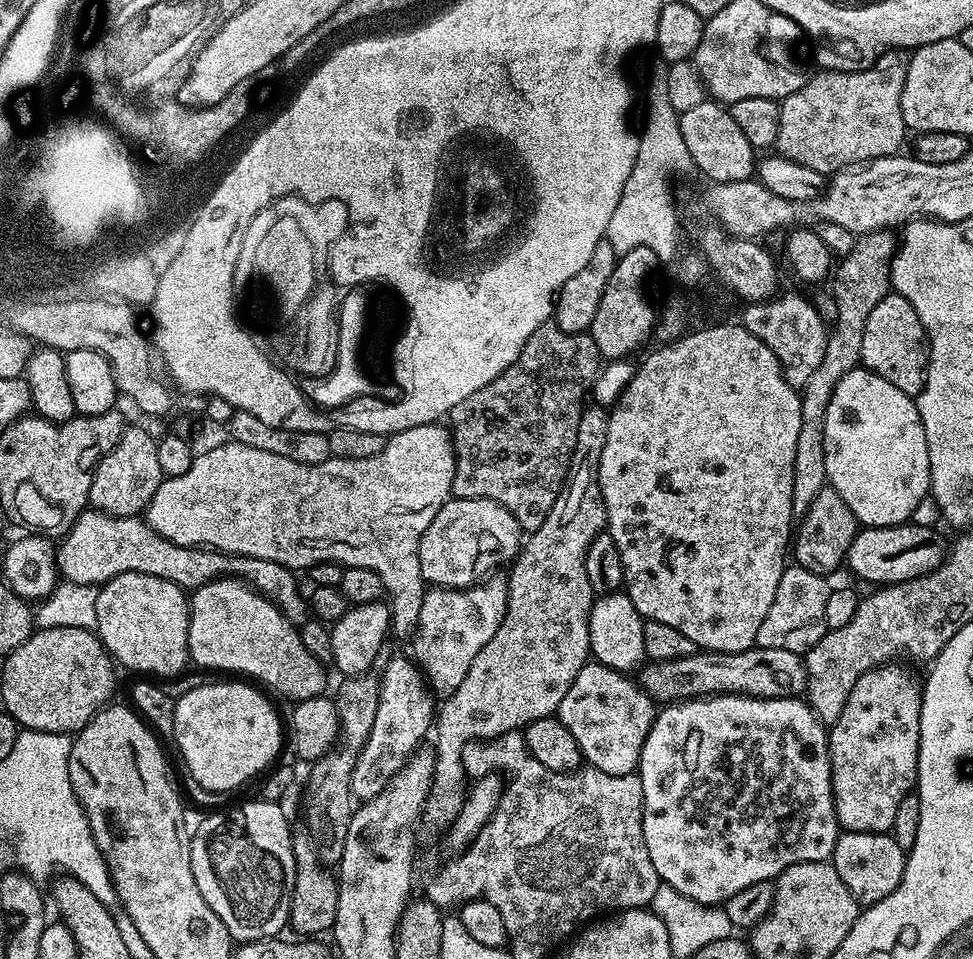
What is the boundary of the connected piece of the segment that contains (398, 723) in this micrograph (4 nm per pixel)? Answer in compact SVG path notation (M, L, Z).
M394 654L379 673L379 700L374 725L368 740L363 744L355 760L351 774L353 797L360 802L374 799L385 789L394 774L404 768L405 762L425 741L424 736L431 731L436 716L436 700L427 686L427 681L419 667L407 656Z

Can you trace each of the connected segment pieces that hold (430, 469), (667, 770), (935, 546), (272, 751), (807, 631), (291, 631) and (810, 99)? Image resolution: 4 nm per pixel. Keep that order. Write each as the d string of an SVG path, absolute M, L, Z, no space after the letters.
M443 423L423 424L414 426L410 430L396 432L387 437L385 449L374 457L344 457L333 455L332 459L321 464L303 464L294 462L290 458L282 458L282 454L270 454L267 450L254 450L254 446L227 442L204 452L193 459L190 470L186 474L169 476L154 490L154 498L150 498L146 509L146 519L153 530L162 538L182 546L183 548L215 548L218 552L228 552L231 556L245 556L246 558L266 558L266 562L278 562L282 566L293 570L307 570L323 560L331 560L332 563L353 568L364 566L366 570L372 570L382 578L382 586L386 593L386 603L392 614L390 632L393 637L407 641L416 631L418 614L422 611L422 598L426 591L426 585L422 578L422 566L418 562L418 550L422 542L422 534L430 522L434 522L434 514L442 510L442 506L452 496L452 483L454 482L454 470L456 469L456 451L452 445L452 433Z
M725 692L669 703L657 711L656 720L650 726L650 734L646 734L638 775L644 799L642 834L646 838L650 862L654 862L654 870L658 870L663 883L699 904L723 906L730 898L734 898L734 894L738 894L738 890L746 890L746 886L754 886L754 882L775 881L776 877L798 862L828 860L842 831L834 810L828 728L800 698L757 698Z
M916 523L896 524L885 528L861 527L848 551L846 568L858 579L872 584L868 586L901 584L933 572L946 559L946 544L940 541L940 536L934 529Z
M248 682L240 683L244 684L200 684L197 688L175 697L174 730L171 739L176 740L176 748L192 775L191 783L202 786L206 792L227 794L242 787L280 752L279 714L272 709L271 702L263 696L265 693L259 687Z
M799 566L785 567L778 582L778 594L774 594L774 603L766 614L756 639L757 648L770 650L790 650L807 654L829 631L826 622L826 598L830 598L832 588L823 576Z
M239 578L211 580L191 593L188 655L191 663L200 668L241 672L244 675L241 677L261 680L256 682L265 689L273 688L289 696L292 702L312 700L325 691L325 665L302 646L297 625L290 623L267 598Z
M888 50L873 68L860 68L847 72L820 70L809 75L808 81L784 100L779 101L780 125L775 151L788 160L796 160L810 170L835 174L841 168L863 164L883 156L895 156L904 144L906 129L902 118L902 86L906 82L908 56L903 51Z

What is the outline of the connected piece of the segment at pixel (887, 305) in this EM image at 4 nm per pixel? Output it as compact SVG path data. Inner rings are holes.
M895 290L889 291L888 295L882 298L882 302L878 302L874 310L870 310L870 318L866 318L866 330L862 330L860 364L869 368L874 374L886 378L886 382L898 386L902 394L915 398L920 395L928 380L928 353L928 335L922 326L922 318L918 318L914 306L910 306L906 298L899 296Z

